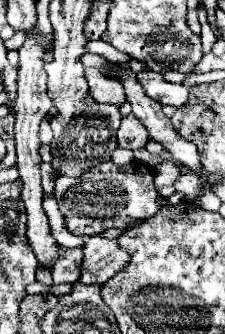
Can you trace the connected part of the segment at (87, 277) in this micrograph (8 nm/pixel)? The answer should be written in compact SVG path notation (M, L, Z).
M100 236L84 238L82 276L84 284L100 284L110 280L126 264L128 254L116 244L116 240L102 240Z

